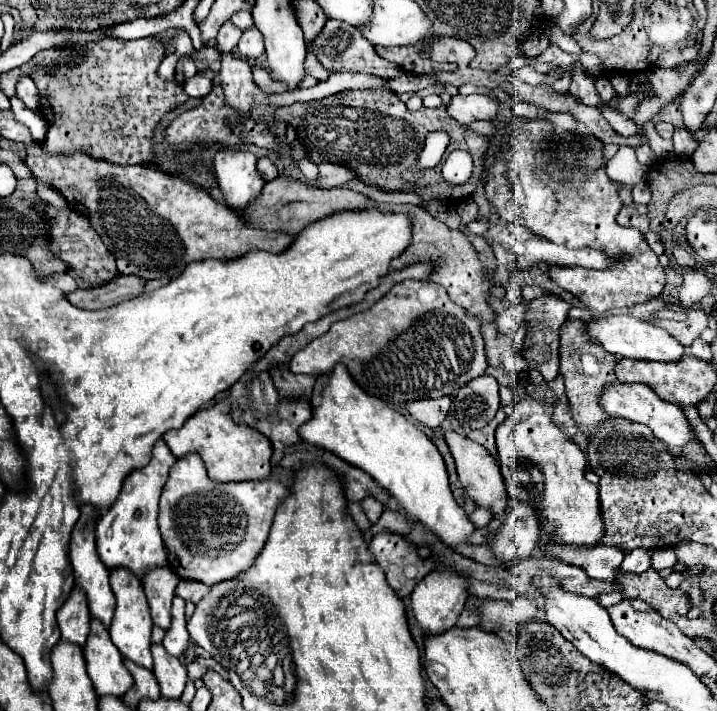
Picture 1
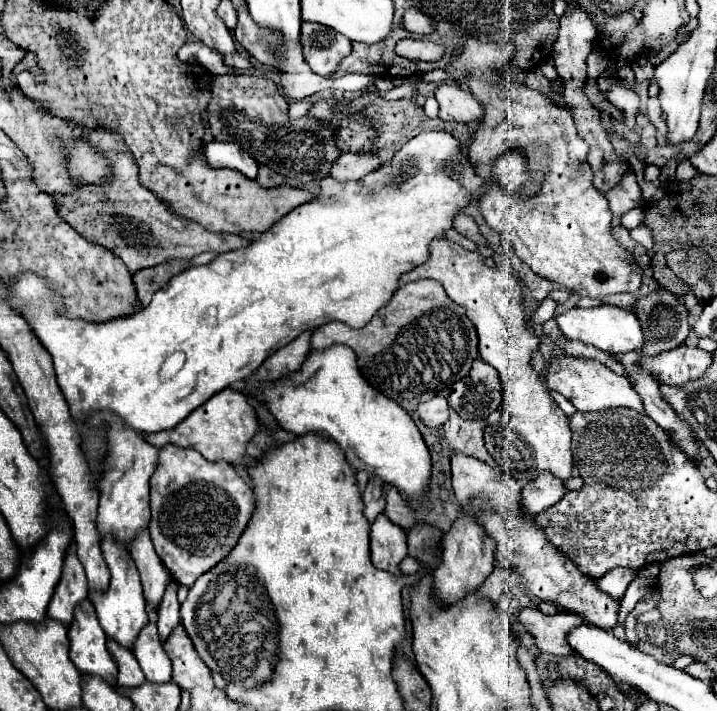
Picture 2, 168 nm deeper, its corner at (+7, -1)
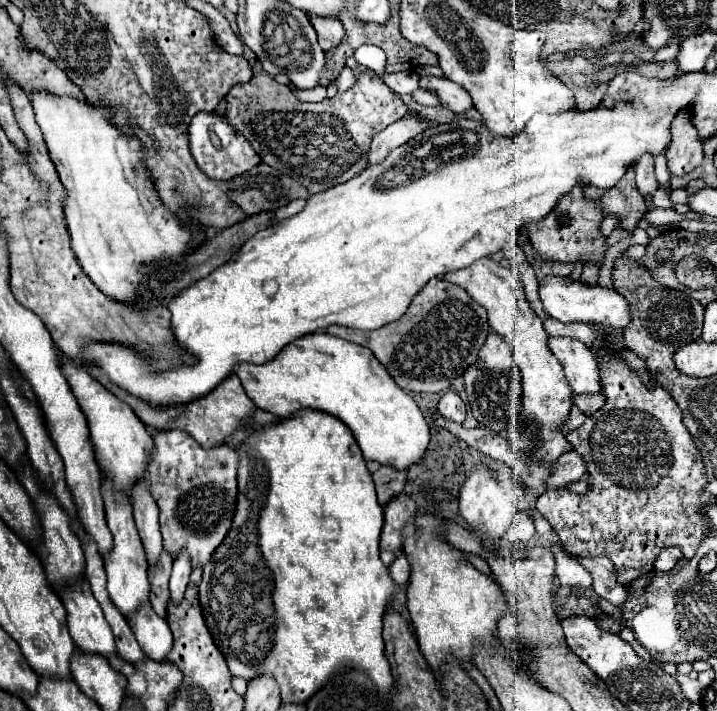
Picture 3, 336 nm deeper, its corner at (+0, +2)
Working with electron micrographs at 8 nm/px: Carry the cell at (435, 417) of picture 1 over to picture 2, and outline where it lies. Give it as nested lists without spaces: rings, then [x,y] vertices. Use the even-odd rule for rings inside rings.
[[[435,396],[427,402],[421,402],[417,412],[419,412],[419,418],[429,428],[437,428],[437,426],[443,426],[449,420],[449,402],[443,396]]]

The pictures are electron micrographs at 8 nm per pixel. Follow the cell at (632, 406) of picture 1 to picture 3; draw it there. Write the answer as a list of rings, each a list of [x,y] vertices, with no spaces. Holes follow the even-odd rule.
[[[550,337],[550,351],[564,367],[564,375],[578,395],[592,395],[602,391],[600,357],[582,341],[572,337]]]

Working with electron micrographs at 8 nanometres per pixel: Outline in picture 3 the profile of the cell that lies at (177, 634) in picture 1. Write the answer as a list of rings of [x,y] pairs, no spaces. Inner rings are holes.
[[[180,553],[178,559],[174,559],[174,567],[172,567],[172,575],[170,575],[170,601],[180,603],[190,579],[190,571],[192,565],[188,561],[188,553]]]

